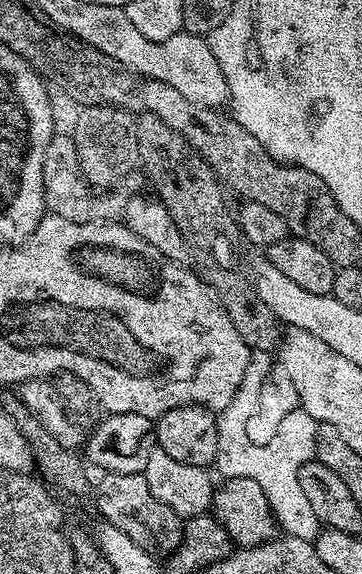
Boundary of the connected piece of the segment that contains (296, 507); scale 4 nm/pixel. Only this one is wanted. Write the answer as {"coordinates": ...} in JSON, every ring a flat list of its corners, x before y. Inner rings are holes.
{"coordinates":[[247,379,238,388,224,411,219,413,218,426,218,454,214,465,215,471,221,472,221,477,242,478,250,484,262,486,266,498,270,502,270,510,274,514,279,531,285,536,315,541,322,531,322,525,314,514,305,492,298,482,299,468,316,455,316,426,318,421,310,414,299,410,283,416,278,414,282,408,274,408,272,400,278,400,280,388,268,392,268,398,261,398,259,383],[268,400,268,418,279,418,277,428,266,430,264,434,258,430,259,401]]}

